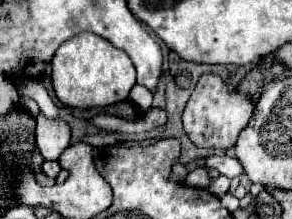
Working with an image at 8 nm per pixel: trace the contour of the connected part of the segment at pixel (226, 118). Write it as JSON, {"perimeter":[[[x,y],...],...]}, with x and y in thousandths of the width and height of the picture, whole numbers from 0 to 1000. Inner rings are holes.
{"perimeter":[[[692,342],[671,406],[651,434],[651,461],[630,498],[623,553],[651,644],[671,671],[740,671],[740,680],[788,680],[822,598],[849,571],[870,507],[870,470],[849,434],[829,434],[781,388],[747,342]]]}

